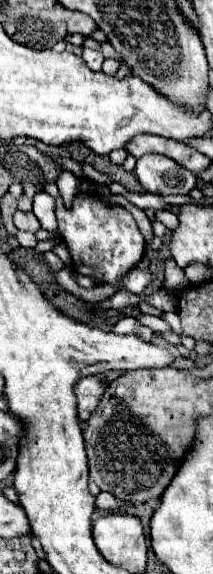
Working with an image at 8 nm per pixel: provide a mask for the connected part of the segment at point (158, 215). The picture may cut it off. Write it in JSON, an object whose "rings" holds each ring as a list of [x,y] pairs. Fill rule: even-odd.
{"rings":[[[145,210],[145,214],[147,214],[147,218],[151,220],[151,222],[161,222],[163,226],[167,226],[169,230],[173,230],[173,228],[177,228],[177,216],[171,212],[171,210]]]}

